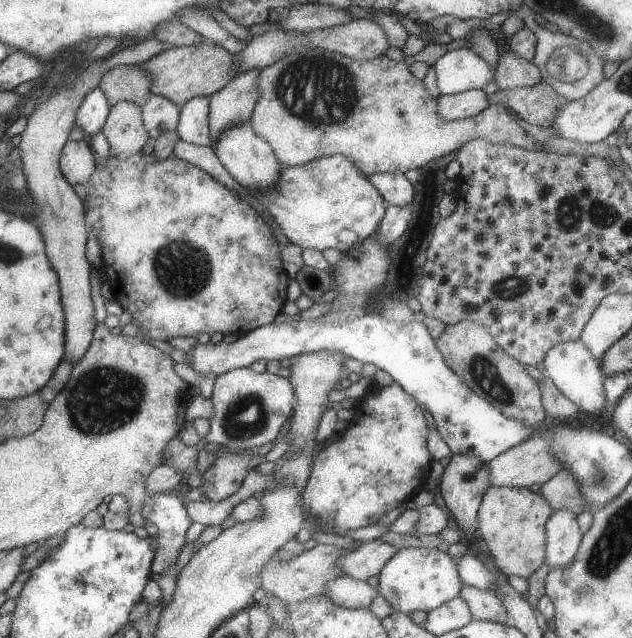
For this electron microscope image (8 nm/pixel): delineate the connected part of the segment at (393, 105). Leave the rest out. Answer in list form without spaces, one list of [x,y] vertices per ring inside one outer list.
[[[304,48],[304,52],[287,54],[278,62],[265,66],[258,78],[258,90],[260,98],[254,107],[251,122],[253,128],[273,145],[282,166],[300,166],[312,158],[339,154],[354,161],[367,176],[380,172],[403,174],[450,152],[460,151],[474,139],[487,140],[492,144],[512,144],[532,152],[545,150],[543,142],[534,142],[502,102],[488,106],[488,110],[472,118],[442,120],[438,113],[438,98],[427,92],[424,82],[410,73],[404,61],[392,60],[386,54],[362,61],[341,53]]]

